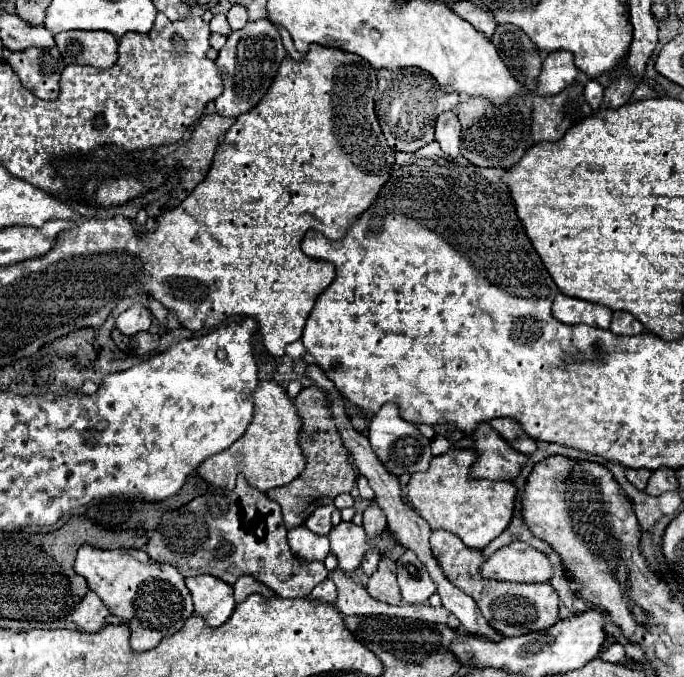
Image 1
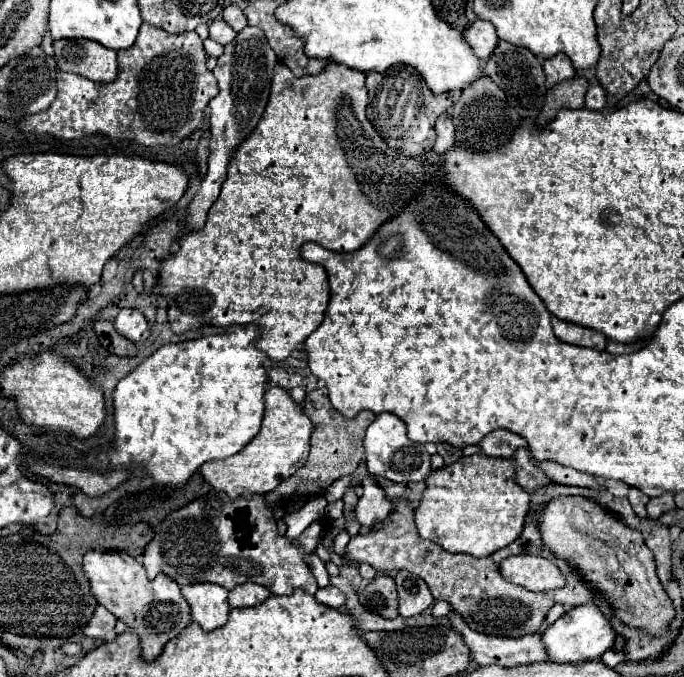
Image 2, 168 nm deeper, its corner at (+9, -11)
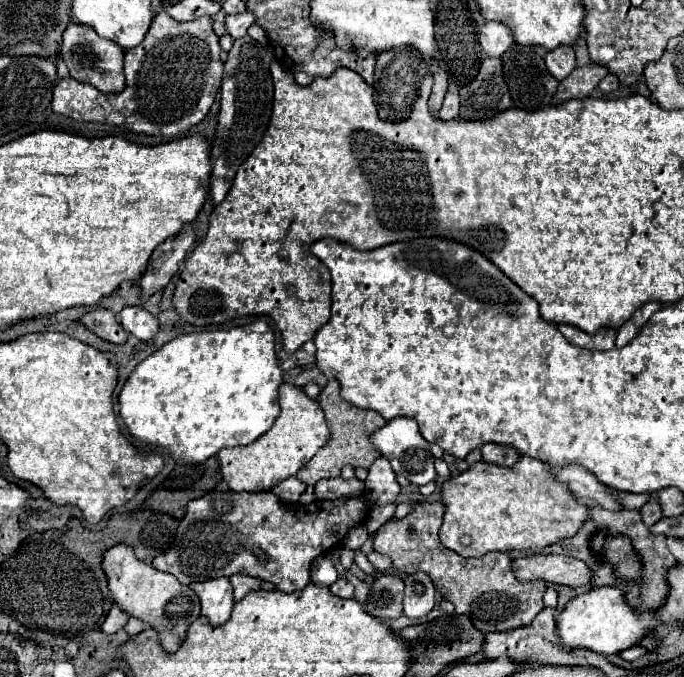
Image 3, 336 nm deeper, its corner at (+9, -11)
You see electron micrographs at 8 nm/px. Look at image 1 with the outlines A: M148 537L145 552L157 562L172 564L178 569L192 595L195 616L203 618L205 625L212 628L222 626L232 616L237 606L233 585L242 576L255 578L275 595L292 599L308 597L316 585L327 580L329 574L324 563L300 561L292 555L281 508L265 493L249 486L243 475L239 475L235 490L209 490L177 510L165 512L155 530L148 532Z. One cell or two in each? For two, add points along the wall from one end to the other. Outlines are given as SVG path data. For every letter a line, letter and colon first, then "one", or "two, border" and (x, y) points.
A: two, border (185, 578), (209, 574), (222, 579), (232, 586)

